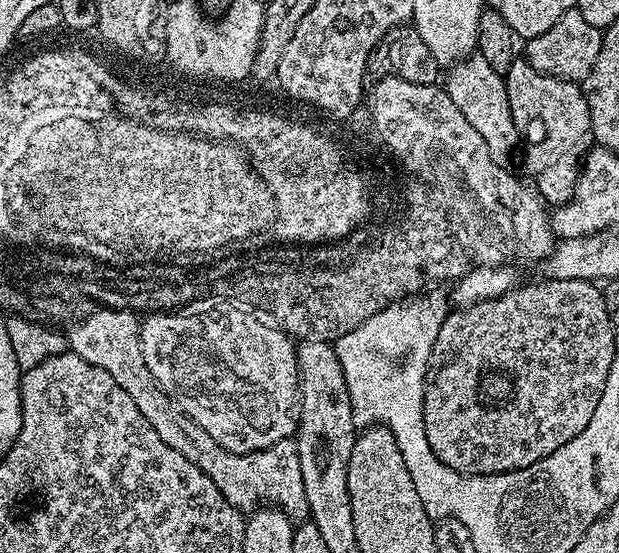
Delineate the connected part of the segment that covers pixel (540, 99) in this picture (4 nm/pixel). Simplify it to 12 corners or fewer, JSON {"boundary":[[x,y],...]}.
{"boundary":[[504,76],[531,187],[567,204],[594,144],[583,87]]}

